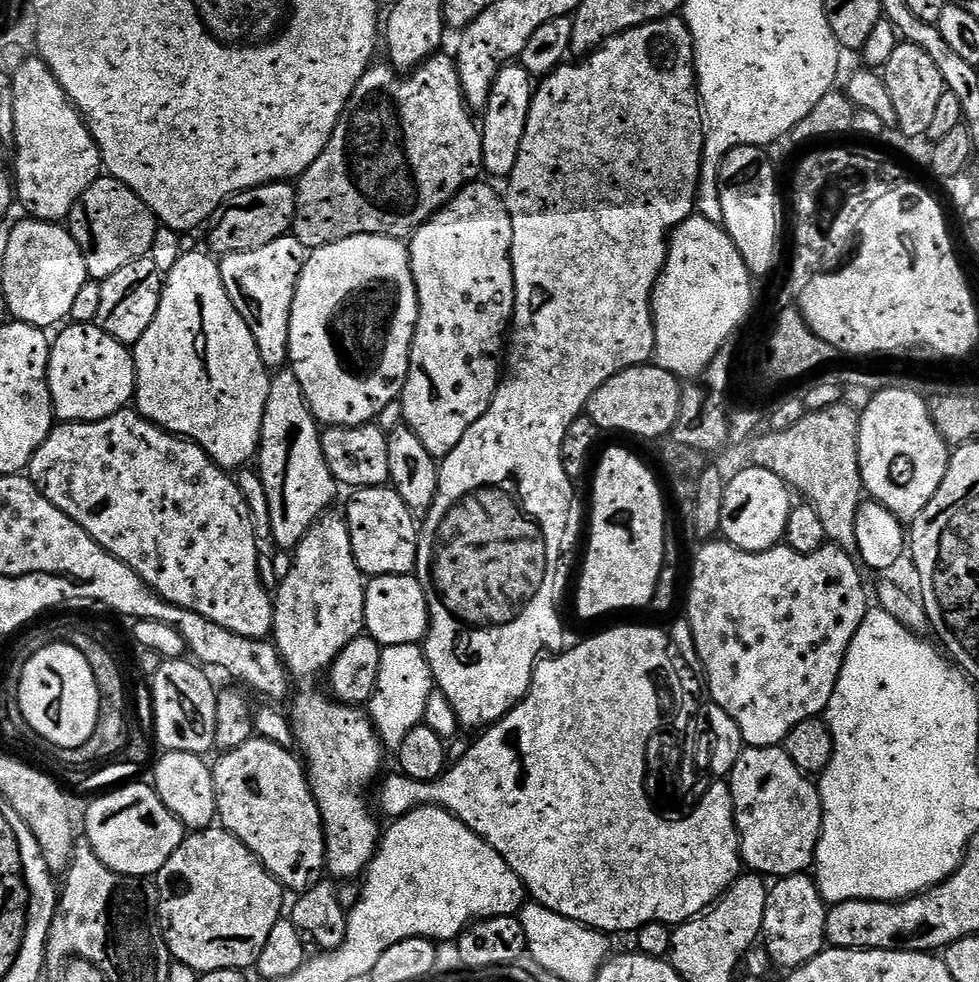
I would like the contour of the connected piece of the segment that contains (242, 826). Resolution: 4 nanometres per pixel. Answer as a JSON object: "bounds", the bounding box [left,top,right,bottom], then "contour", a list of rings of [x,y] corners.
{"bounds":[211,738,324,894],"contour":[[[253,738],[234,750],[223,753],[217,764],[211,765],[216,815],[231,836],[238,837],[282,887],[292,894],[305,892],[321,883],[324,867],[324,827],[312,789],[308,786],[306,768],[289,749],[269,740]]]}

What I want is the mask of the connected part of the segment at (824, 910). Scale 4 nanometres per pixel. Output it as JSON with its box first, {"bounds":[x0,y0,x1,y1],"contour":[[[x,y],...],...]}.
{"bounds":[762,875,829,966],"contour":[[[811,875],[779,877],[769,887],[766,898],[762,944],[764,940],[769,958],[776,964],[793,960],[791,963],[799,966],[805,960],[823,952],[826,947],[824,931],[828,910],[829,905],[821,898],[815,879]]]}

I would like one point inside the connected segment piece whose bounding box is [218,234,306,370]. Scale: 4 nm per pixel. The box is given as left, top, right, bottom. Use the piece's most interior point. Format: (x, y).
(261, 283)

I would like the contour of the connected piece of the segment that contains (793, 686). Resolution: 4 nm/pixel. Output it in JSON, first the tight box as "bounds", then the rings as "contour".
{"bounds":[686,538,870,748],"contour":[[[713,538],[699,546],[701,548],[697,550],[696,557],[692,560],[692,581],[688,584],[686,619],[694,634],[694,646],[698,650],[700,668],[708,679],[708,692],[712,695],[711,703],[717,704],[726,714],[730,714],[730,717],[738,724],[741,738],[747,747],[775,748],[783,745],[790,730],[794,730],[798,722],[823,717],[828,711],[830,698],[836,695],[838,678],[842,674],[848,647],[854,634],[858,634],[858,626],[862,626],[865,614],[870,610],[868,596],[864,593],[864,580],[860,577],[861,569],[849,553],[831,542],[825,543],[823,548],[814,550],[814,554],[798,554],[786,546],[777,546],[765,552],[747,552],[729,544],[723,538]]]}

